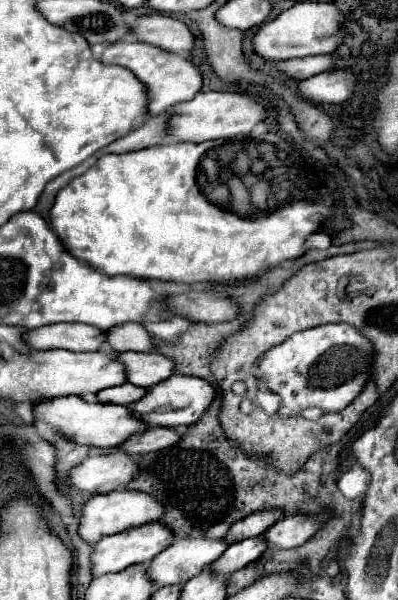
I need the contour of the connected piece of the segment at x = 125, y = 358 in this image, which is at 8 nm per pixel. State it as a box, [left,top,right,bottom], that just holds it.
[119,352,173,388]

